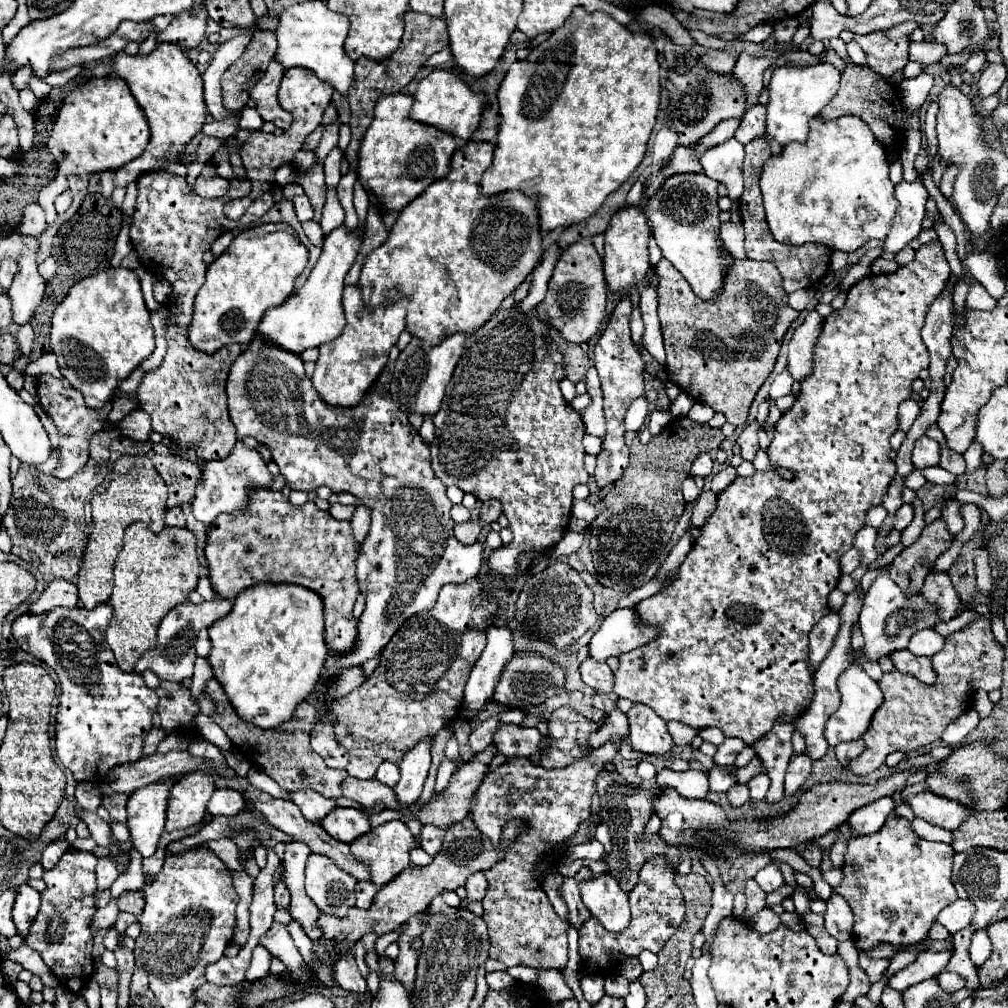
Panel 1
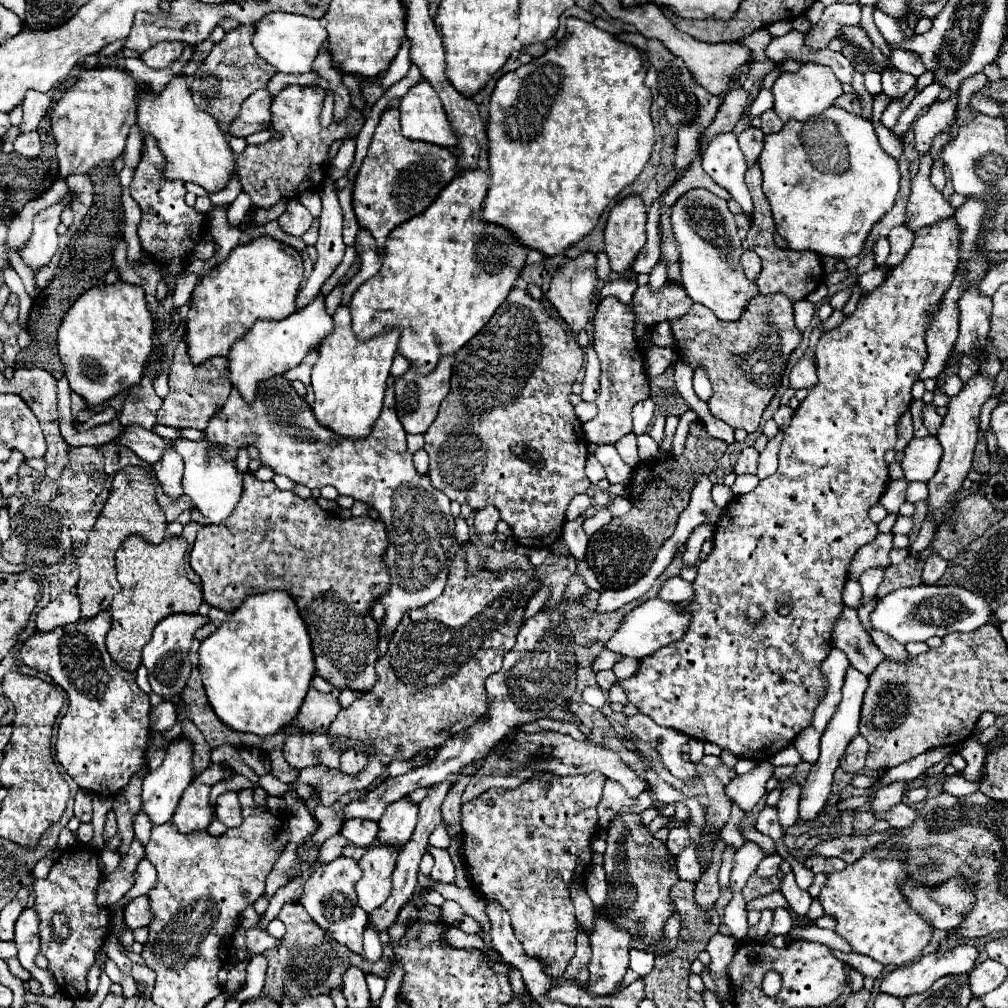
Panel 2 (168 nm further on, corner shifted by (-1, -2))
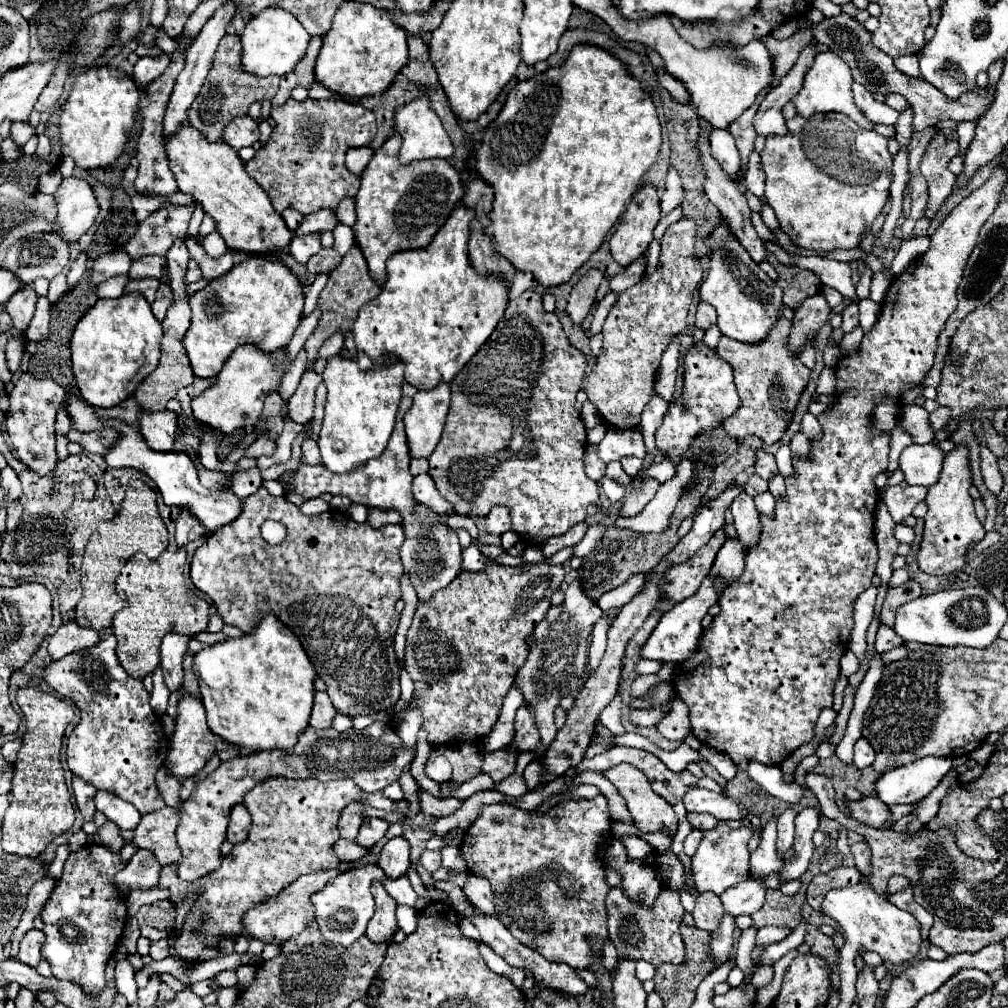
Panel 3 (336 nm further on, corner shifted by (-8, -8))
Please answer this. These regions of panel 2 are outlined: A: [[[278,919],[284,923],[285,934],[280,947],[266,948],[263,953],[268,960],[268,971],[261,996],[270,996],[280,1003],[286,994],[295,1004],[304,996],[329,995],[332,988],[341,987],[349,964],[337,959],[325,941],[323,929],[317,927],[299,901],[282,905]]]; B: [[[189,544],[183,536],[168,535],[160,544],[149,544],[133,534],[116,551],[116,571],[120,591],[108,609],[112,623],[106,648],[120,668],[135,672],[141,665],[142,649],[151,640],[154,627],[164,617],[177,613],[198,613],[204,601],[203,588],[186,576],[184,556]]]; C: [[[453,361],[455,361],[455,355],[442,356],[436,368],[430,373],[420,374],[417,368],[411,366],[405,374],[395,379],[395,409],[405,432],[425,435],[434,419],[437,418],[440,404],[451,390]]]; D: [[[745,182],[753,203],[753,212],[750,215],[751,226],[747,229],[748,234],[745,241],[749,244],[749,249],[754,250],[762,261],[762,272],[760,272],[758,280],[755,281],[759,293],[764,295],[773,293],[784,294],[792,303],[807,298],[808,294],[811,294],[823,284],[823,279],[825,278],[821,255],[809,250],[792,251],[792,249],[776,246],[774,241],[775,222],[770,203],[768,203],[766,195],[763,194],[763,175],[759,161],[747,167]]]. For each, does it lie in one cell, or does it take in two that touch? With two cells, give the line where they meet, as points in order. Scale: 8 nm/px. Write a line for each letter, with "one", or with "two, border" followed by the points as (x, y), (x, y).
A: one
B: one
C: one
D: one

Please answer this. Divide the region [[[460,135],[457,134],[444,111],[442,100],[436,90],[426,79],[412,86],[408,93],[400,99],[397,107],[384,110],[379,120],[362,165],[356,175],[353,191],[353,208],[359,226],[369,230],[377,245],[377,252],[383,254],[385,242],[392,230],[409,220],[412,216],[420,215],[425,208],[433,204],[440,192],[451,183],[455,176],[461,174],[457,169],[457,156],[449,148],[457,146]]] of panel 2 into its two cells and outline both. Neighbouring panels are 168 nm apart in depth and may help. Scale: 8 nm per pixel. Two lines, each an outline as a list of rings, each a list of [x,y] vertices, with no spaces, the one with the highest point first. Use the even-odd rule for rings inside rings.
[[[426,79],[420,80],[412,86],[408,93],[400,99],[397,108],[400,109],[401,132],[406,138],[439,144],[448,149],[458,145],[460,135],[452,129],[450,120],[444,111],[442,100]]]
[[[389,107],[382,113],[356,175],[352,194],[359,226],[369,230],[381,254],[390,232],[412,216],[420,215],[444,187],[461,174],[457,169],[457,156],[450,149],[403,136],[399,112],[397,107]]]

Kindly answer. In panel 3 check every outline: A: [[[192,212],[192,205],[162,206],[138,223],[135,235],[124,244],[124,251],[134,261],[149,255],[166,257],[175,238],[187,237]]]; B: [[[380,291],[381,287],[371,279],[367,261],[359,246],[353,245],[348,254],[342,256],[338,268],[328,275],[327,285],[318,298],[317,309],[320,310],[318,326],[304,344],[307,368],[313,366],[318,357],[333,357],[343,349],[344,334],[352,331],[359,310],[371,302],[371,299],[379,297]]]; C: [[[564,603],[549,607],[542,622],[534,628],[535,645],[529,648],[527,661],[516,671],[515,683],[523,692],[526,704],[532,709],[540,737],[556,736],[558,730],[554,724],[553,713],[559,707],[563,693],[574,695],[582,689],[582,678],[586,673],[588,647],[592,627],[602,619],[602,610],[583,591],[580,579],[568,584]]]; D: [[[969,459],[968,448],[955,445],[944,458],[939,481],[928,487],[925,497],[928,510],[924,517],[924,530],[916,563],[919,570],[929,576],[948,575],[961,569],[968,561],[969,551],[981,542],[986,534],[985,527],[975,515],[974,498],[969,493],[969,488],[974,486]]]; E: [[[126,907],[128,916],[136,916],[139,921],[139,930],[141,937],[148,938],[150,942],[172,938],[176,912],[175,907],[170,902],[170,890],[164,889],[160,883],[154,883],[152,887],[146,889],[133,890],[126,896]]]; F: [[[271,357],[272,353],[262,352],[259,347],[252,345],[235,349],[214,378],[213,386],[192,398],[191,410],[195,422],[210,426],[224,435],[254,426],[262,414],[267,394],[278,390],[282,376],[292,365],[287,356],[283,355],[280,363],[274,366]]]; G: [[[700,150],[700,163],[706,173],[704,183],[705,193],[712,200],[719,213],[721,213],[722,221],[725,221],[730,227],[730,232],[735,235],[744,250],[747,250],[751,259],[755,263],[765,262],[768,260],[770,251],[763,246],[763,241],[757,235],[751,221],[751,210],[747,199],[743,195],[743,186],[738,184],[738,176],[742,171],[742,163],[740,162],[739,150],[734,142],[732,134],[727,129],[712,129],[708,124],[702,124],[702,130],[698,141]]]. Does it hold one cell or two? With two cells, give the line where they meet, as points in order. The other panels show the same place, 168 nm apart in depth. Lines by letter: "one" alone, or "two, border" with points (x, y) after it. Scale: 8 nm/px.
A: one
B: two, border (343, 335), (339, 331), (333, 333), (320, 346), (318, 350), (319, 356)
C: one
D: one
E: two, border (169, 899), (145, 904), (136, 915)
F: one
G: two, border (711, 128), (707, 135), (709, 153), (720, 167), (733, 180), (737, 181)

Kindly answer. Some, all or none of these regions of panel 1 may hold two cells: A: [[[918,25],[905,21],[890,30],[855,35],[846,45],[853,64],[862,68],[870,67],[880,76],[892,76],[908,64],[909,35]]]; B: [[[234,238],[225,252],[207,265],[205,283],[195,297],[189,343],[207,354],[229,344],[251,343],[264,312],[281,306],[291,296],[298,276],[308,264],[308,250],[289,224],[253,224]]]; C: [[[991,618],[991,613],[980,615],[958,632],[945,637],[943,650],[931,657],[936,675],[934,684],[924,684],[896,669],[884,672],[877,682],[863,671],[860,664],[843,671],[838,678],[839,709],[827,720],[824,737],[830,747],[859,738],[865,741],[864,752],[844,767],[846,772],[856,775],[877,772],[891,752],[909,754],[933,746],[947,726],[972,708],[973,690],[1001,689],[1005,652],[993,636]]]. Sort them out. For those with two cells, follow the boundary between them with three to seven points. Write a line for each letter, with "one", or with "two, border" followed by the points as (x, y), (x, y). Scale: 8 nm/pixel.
A: two, border (854, 40), (865, 55), (868, 66)
B: one
C: two, border (877, 682), (876, 684), (882, 694), (882, 701), (874, 710), (862, 737)

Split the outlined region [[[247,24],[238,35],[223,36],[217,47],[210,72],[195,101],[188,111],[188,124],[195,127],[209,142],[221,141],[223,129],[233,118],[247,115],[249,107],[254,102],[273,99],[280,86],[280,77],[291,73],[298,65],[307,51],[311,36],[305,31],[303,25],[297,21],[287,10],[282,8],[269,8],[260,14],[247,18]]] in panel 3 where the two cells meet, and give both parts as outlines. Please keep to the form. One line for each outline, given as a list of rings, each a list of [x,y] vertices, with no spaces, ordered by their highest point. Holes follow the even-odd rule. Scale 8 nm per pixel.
[[[269,8],[247,18],[247,24],[238,34],[241,40],[241,66],[243,71],[254,76],[268,77],[291,73],[307,51],[311,36],[303,25],[287,10]]]
[[[238,35],[223,36],[217,47],[216,54],[213,60],[213,65],[210,72],[205,78],[205,82],[199,94],[195,97],[195,101],[191,104],[188,111],[188,124],[195,127],[203,137],[209,142],[221,141],[221,135],[223,135],[223,129],[227,126],[227,123],[231,122],[233,118],[238,116],[247,115],[249,107],[254,102],[262,102],[262,100],[273,99],[280,86],[280,76],[254,76],[254,74],[248,74],[243,71],[241,66],[241,40]]]

